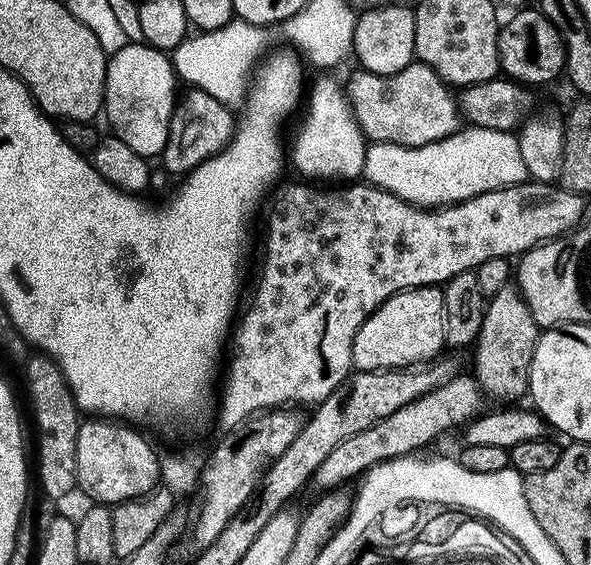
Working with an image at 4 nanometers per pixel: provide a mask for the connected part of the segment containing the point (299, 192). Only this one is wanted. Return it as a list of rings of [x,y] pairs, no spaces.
[[[301,183],[305,185],[285,185],[282,184],[280,188],[272,194],[271,200],[268,202],[269,205],[269,218],[265,221],[265,250],[261,253],[261,266],[257,269],[257,282],[253,285],[253,294],[249,297],[249,306],[244,309],[243,312],[236,318],[235,328],[231,333],[231,353],[233,349],[233,358],[228,358],[227,369],[229,365],[229,378],[225,381],[225,386],[220,386],[219,389],[219,408],[216,410],[215,417],[216,420],[221,420],[222,430],[232,431],[238,429],[244,421],[249,420],[250,417],[258,414],[264,413],[270,409],[280,409],[282,407],[302,407],[301,405],[310,405],[310,407],[316,406],[318,403],[323,402],[329,395],[331,395],[336,389],[340,388],[341,385],[346,383],[351,370],[353,369],[353,344],[355,343],[355,335],[359,331],[359,327],[363,327],[363,323],[366,319],[371,316],[373,312],[383,304],[384,301],[391,295],[395,295],[399,291],[404,289],[414,289],[415,287],[423,287],[424,285],[439,285],[444,286],[445,282],[450,281],[455,275],[460,273],[468,273],[470,271],[476,270],[478,265],[487,263],[487,259],[495,259],[496,257],[507,257],[510,259],[516,258],[518,255],[527,252],[529,249],[533,249],[536,245],[542,245],[544,241],[555,241],[564,238],[566,235],[574,232],[575,224],[573,225],[573,200],[575,200],[575,194],[572,189],[568,187],[562,187],[560,189],[560,184],[557,183],[522,183],[520,185],[509,185],[506,189],[496,189],[495,191],[487,191],[483,195],[475,195],[471,199],[466,201],[459,201],[456,205],[442,205],[440,207],[422,207],[419,205],[412,205],[409,201],[404,201],[399,199],[395,194],[389,193],[385,189],[378,189],[375,185],[370,185],[368,183],[349,183],[344,187],[337,187],[341,189],[312,189],[312,184]]]

